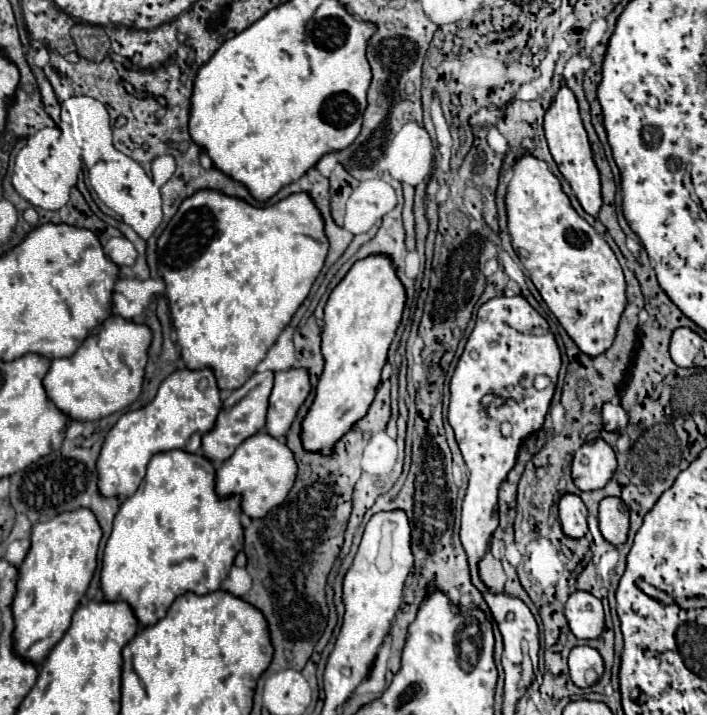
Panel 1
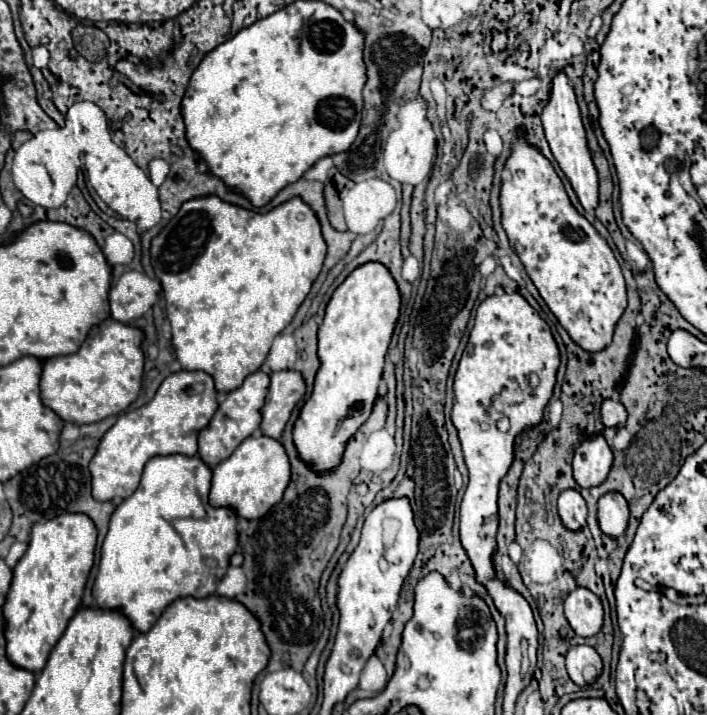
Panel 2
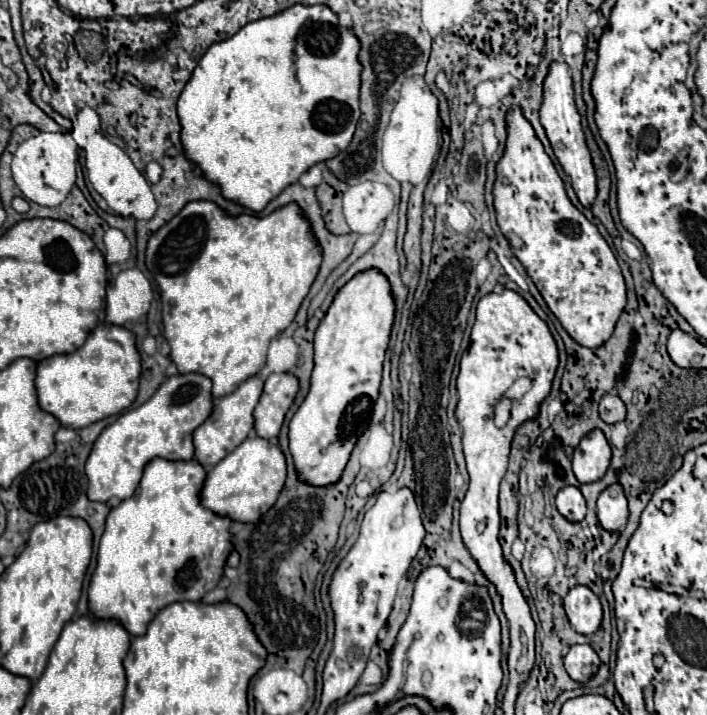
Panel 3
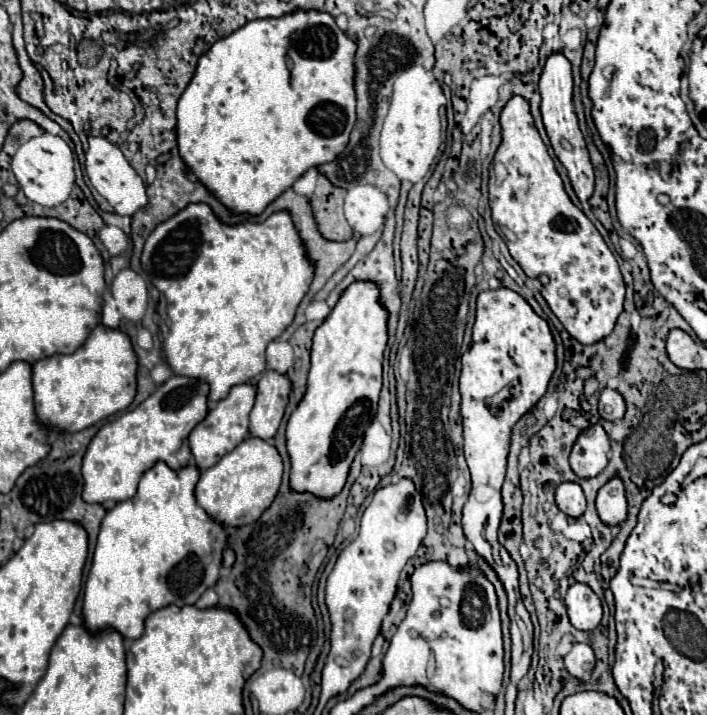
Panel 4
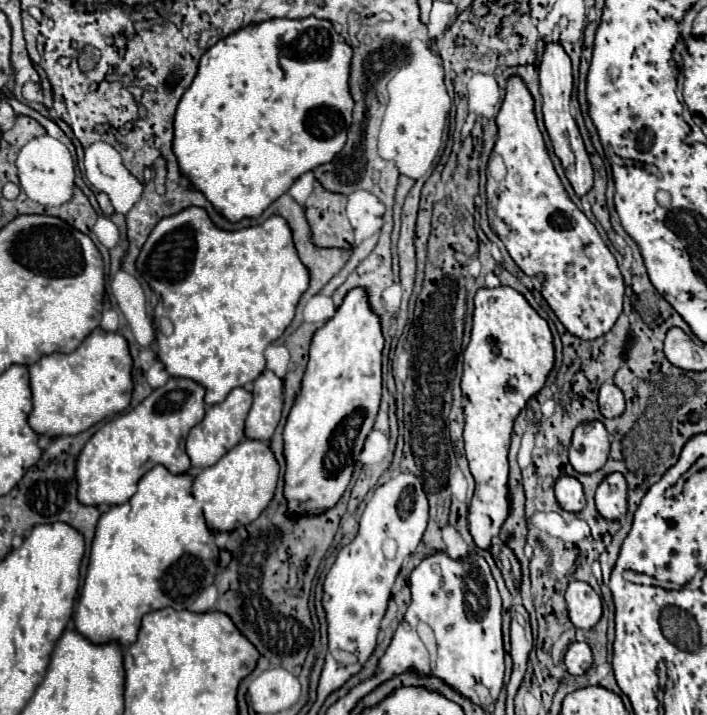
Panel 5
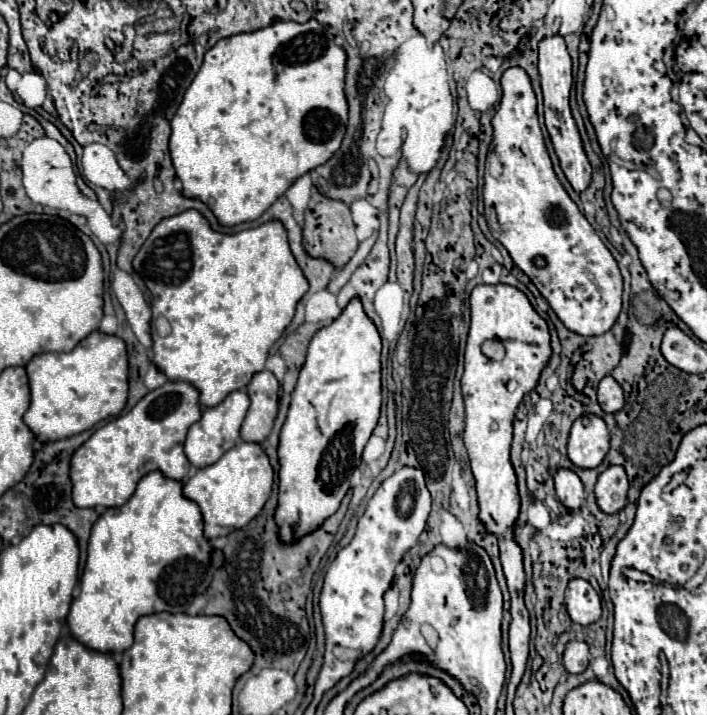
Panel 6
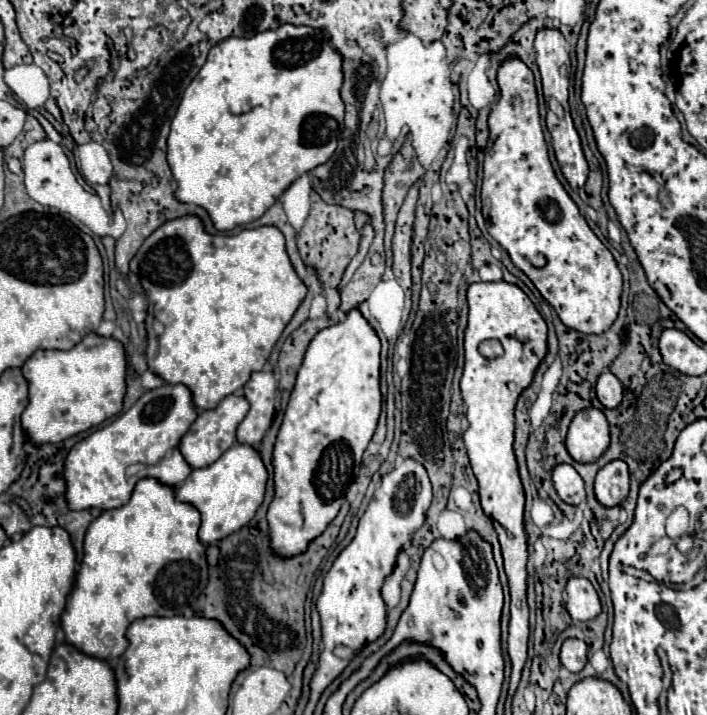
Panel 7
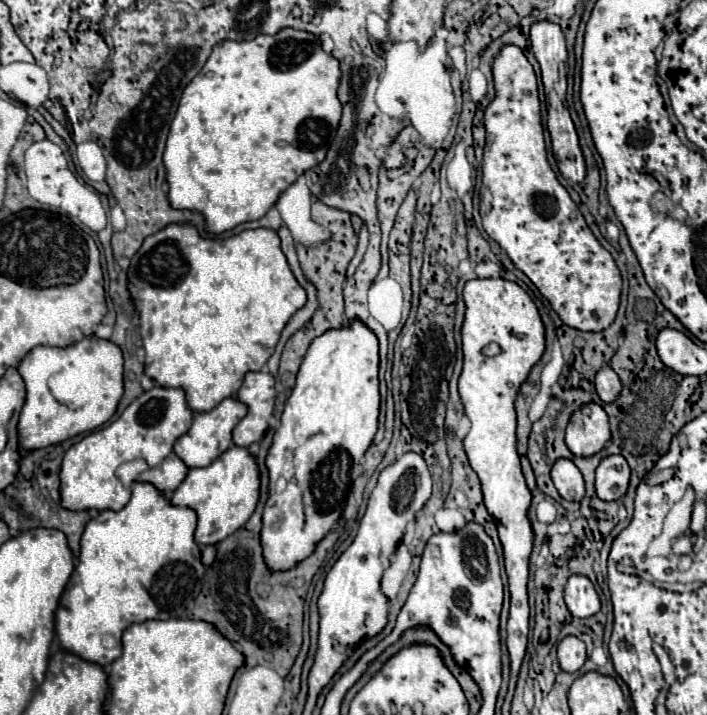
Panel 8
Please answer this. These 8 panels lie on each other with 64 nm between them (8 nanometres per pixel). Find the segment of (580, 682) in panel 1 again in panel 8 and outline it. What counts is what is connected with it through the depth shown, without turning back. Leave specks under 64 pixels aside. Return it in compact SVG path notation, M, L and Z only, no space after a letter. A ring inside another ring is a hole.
M566 636L558 644L558 660L560 660L562 670L578 672L586 662L586 646L584 646L584 642L578 640L576 636Z

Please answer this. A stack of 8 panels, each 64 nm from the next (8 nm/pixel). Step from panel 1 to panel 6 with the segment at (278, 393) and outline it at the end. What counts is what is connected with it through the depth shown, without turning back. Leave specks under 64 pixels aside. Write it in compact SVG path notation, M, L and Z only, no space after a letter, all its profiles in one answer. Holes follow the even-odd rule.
M258 372L248 384L248 396L252 400L244 418L240 436L246 442L262 442L272 432L278 414L278 380L272 372Z

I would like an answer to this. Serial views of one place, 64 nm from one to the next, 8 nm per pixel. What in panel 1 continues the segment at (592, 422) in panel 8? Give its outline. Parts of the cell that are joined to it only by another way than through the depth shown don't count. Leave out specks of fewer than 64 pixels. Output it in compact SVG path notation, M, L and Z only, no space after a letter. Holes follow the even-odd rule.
M604 440L586 442L572 460L572 480L582 492L604 488L616 472L616 452Z

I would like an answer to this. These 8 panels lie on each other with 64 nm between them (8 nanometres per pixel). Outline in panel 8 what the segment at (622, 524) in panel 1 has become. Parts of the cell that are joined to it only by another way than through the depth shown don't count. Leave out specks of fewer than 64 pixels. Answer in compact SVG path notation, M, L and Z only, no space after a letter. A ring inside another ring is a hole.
M608 456L596 468L596 494L604 502L620 502L628 490L630 468L622 456Z

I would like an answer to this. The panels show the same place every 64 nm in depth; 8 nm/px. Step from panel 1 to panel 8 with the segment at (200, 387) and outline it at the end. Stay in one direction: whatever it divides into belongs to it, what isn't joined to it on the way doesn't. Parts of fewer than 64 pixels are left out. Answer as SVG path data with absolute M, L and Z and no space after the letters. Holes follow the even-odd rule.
M154 386L142 392L120 418L108 426L90 432L80 442L68 448L62 462L62 506L70 510L120 510L130 500L126 488L116 476L116 468L130 460L146 460L150 466L140 474L142 482L154 484L164 494L172 494L186 478L188 466L174 454L174 442L188 432L192 424L192 410L182 388Z

